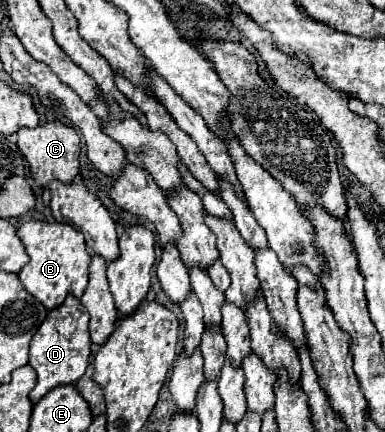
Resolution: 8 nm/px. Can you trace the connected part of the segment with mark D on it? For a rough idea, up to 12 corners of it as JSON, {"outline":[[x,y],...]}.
{"outline":[[68,296],[30,342],[36,404],[90,362],[88,312]]}

